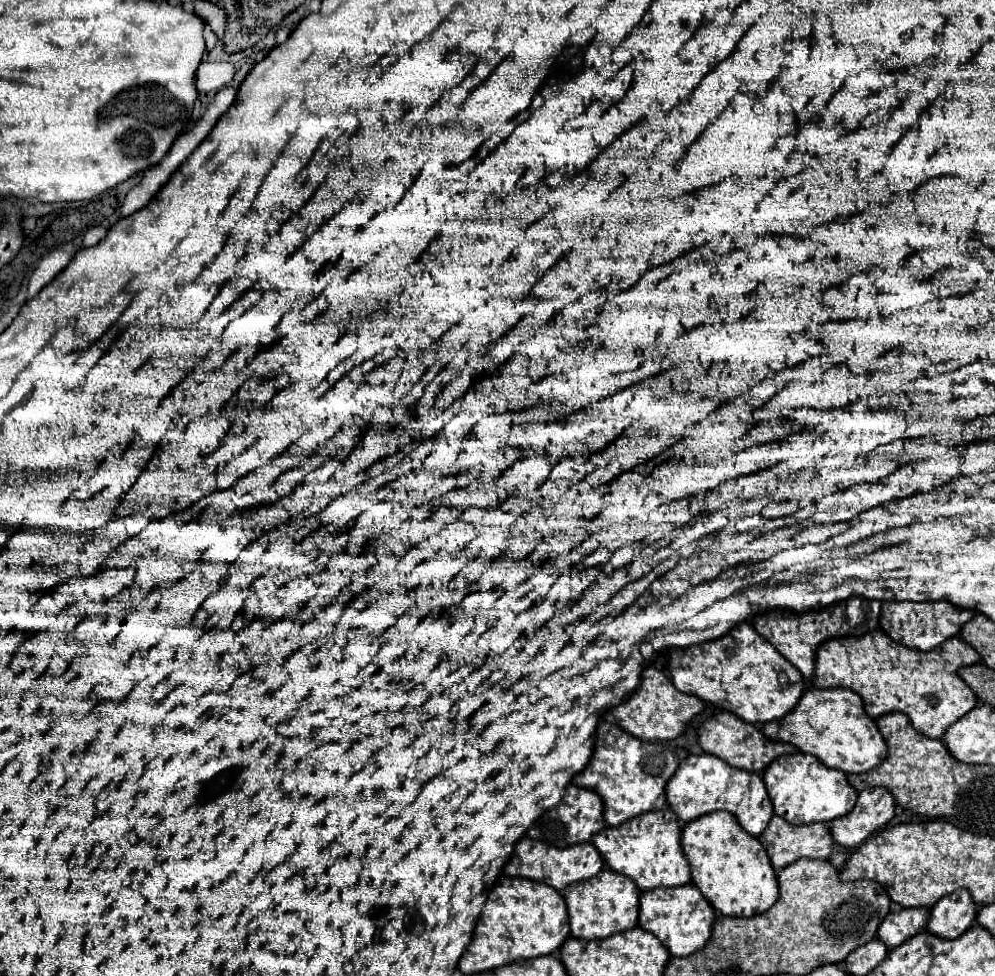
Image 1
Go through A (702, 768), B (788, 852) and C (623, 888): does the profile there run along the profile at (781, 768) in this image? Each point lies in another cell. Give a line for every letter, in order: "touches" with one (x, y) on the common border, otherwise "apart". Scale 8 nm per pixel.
A: touches (767, 793)
B: touches (798, 824)
C: apart

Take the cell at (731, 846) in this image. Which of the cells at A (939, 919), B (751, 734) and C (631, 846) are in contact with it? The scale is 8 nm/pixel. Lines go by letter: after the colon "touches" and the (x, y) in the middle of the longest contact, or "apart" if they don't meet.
A: apart
B: apart
C: touches (685, 854)

